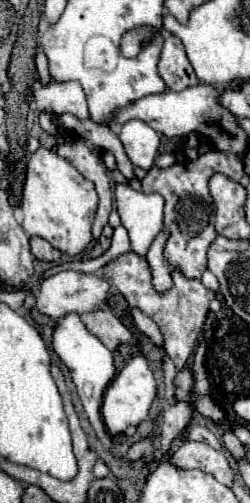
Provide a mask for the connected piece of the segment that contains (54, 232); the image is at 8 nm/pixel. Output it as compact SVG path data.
M39 148L27 162L23 186L23 230L41 236L63 254L79 256L91 244L91 224L97 210L95 186L85 180L65 158L47 148Z

